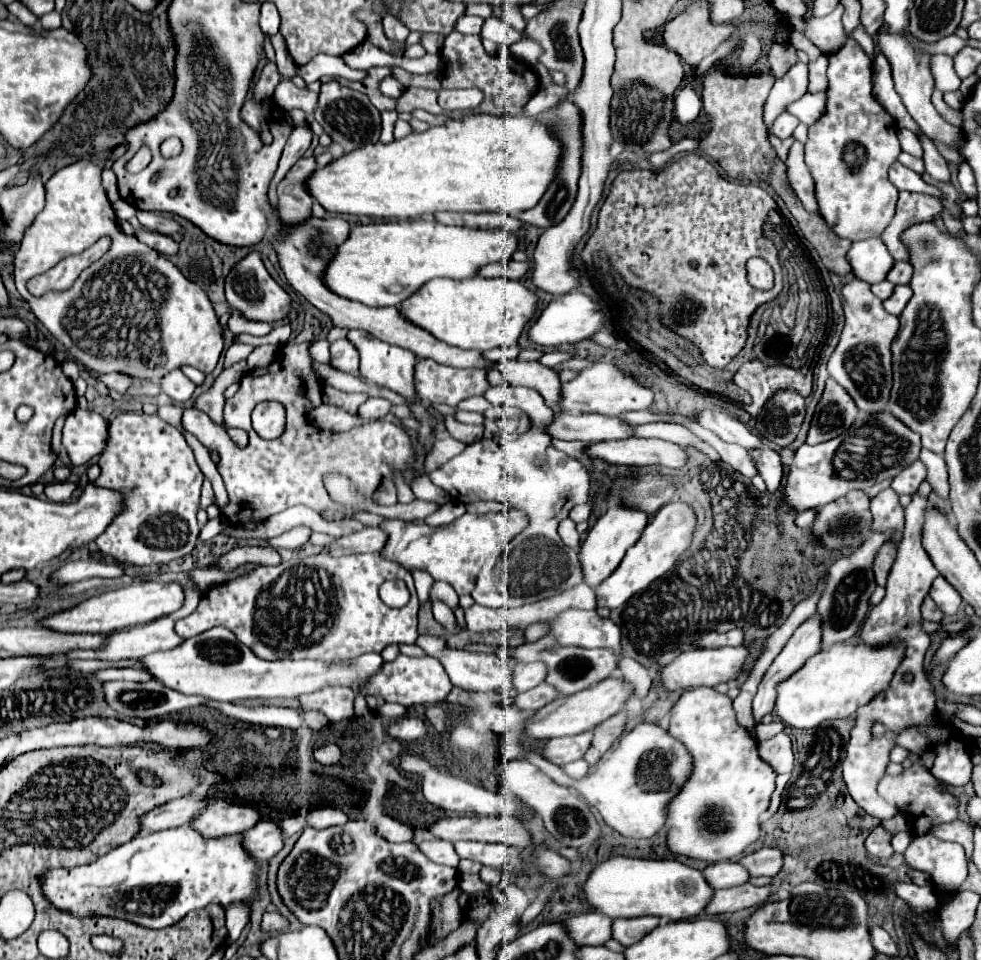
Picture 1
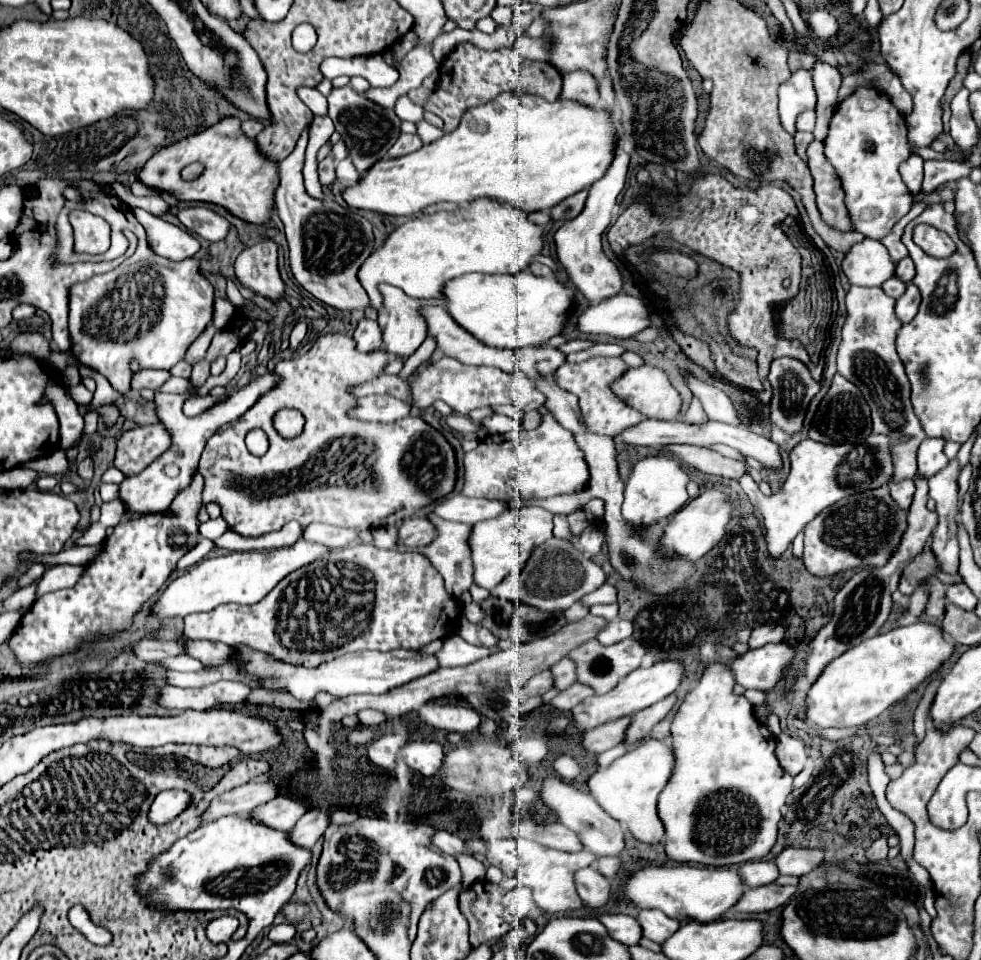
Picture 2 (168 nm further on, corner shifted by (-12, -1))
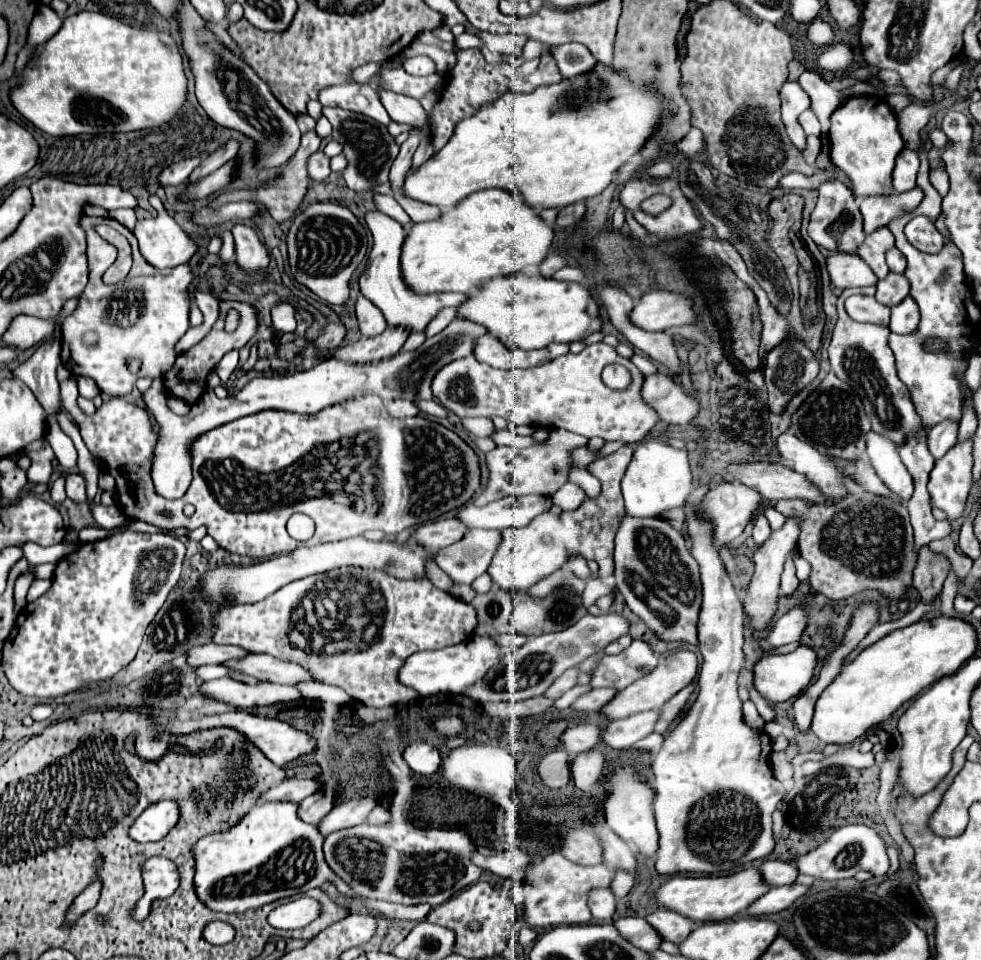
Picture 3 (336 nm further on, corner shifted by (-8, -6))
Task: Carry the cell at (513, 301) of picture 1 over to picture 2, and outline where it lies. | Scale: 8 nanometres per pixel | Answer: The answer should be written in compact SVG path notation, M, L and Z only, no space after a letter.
M524 270L518 274L466 274L444 286L448 312L452 318L482 340L496 348L540 346L558 336L566 324L568 310L576 298L574 288L552 278L534 276Z

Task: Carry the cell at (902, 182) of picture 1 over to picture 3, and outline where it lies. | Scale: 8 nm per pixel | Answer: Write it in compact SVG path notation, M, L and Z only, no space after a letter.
M902 149L898 159L896 159L896 167L892 173L892 181L894 181L894 189L898 193L910 191L916 187L916 173L920 167L920 157L916 151L912 149Z

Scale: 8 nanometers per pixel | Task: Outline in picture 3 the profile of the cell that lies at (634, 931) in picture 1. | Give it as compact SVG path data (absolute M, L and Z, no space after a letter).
M658 909L654 913L650 913L646 917L646 921L658 931L658 935L664 941L672 941L672 943L680 943L682 939L686 939L686 935L692 929L692 921L674 913L674 911L666 911L666 909Z

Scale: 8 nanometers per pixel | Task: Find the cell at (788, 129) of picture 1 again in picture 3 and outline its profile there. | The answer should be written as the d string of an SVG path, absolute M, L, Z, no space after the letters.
M810 109L804 111L798 121L800 121L806 135L820 135L820 121L816 119L816 115Z

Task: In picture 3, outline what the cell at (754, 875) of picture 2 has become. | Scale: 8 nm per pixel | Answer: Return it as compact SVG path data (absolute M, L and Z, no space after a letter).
M764 861L760 865L760 875L768 887L778 887L794 883L798 871L794 871L794 865L788 861Z

